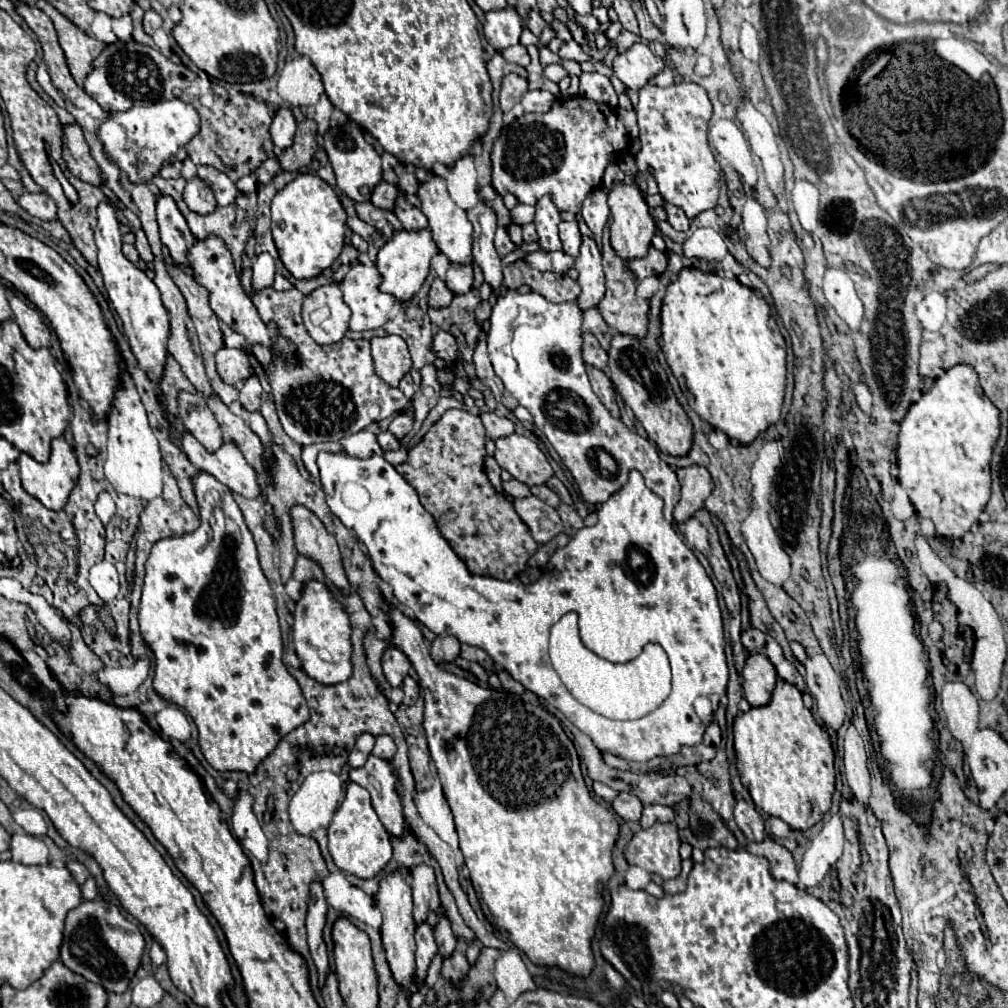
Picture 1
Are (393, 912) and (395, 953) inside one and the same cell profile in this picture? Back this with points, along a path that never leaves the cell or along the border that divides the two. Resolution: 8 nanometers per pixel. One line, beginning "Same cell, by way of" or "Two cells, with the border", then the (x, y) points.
Same cell, by way of (398, 953)

